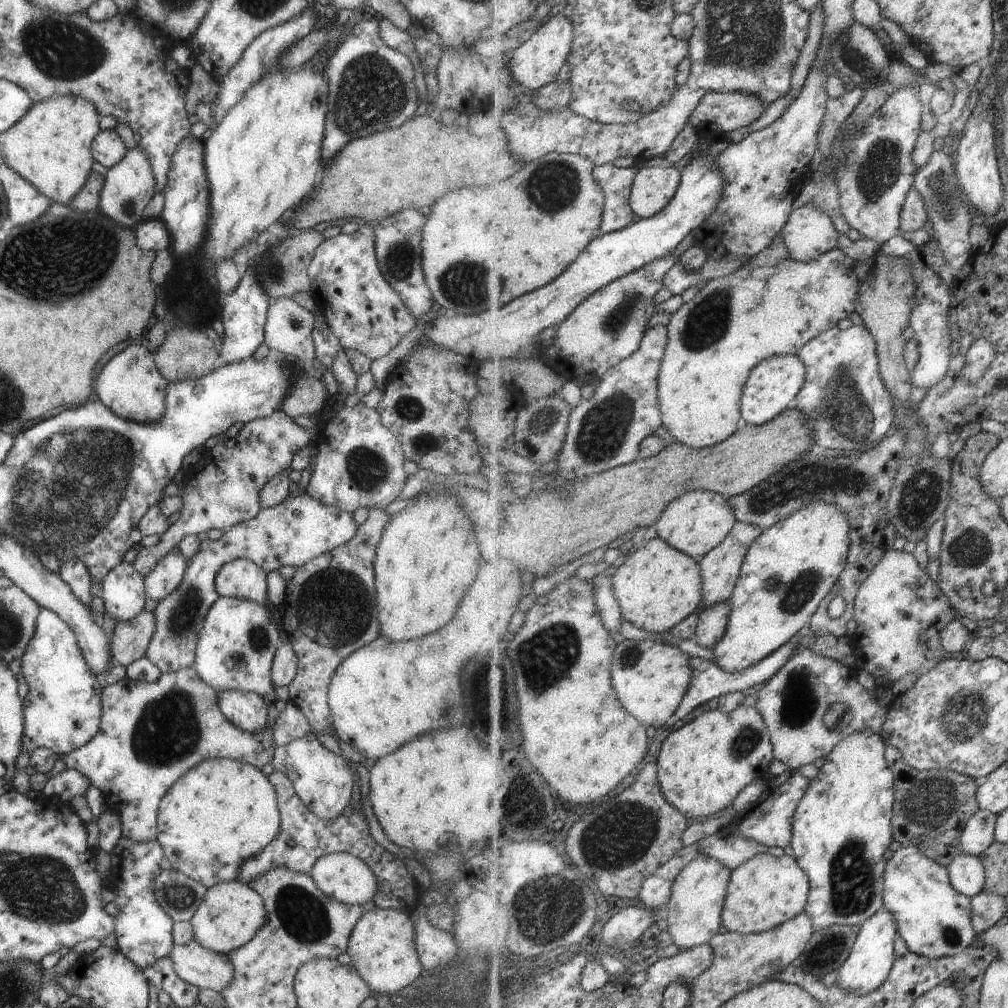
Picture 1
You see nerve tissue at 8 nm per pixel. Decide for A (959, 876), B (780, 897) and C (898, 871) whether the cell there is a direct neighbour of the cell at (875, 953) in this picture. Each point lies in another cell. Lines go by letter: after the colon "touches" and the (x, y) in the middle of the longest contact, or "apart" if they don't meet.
A: apart
B: apart
C: touches (893, 918)

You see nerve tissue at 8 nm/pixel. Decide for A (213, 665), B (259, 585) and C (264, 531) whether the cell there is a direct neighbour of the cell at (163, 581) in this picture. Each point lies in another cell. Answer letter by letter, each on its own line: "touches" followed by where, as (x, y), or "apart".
A: apart
B: apart
C: touches (176, 585)

